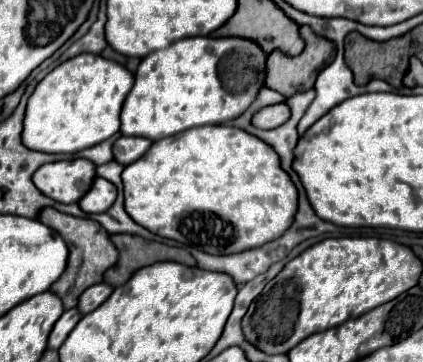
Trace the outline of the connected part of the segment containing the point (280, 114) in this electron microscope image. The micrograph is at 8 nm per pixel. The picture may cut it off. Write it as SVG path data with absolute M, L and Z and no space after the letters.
M274 104L274 106L266 106L260 112L256 112L252 116L252 126L262 128L262 130L272 130L278 128L280 124L284 124L290 118L290 108L286 104Z

